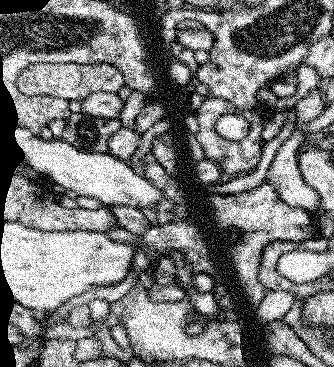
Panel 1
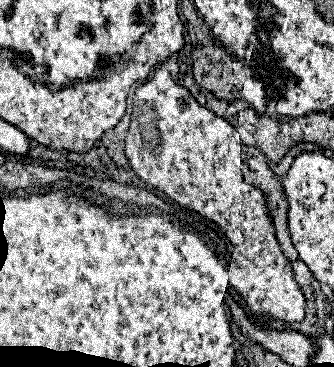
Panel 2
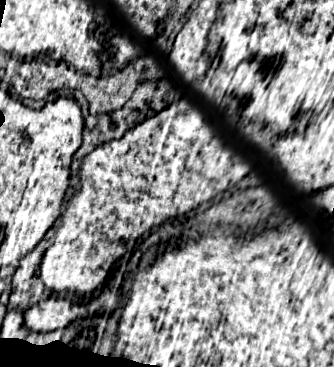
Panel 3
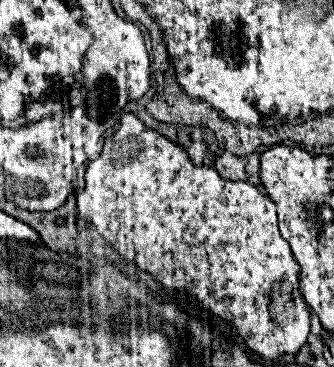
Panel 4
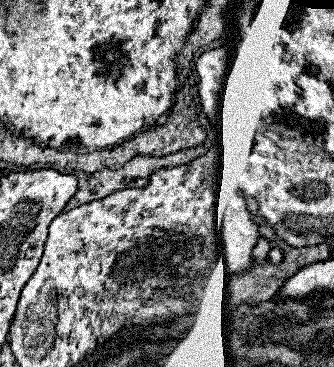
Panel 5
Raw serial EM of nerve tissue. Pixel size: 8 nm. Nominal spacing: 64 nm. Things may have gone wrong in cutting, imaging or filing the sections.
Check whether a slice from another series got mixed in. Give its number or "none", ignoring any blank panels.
1

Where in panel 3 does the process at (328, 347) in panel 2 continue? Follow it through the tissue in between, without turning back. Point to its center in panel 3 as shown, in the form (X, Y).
(13, 332)

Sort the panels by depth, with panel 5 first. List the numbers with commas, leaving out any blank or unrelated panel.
5, 4, 3, 2

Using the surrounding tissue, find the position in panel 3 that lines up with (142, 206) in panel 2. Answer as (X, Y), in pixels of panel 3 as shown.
(224, 214)

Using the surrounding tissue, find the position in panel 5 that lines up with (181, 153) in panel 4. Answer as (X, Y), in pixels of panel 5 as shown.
(162, 182)

